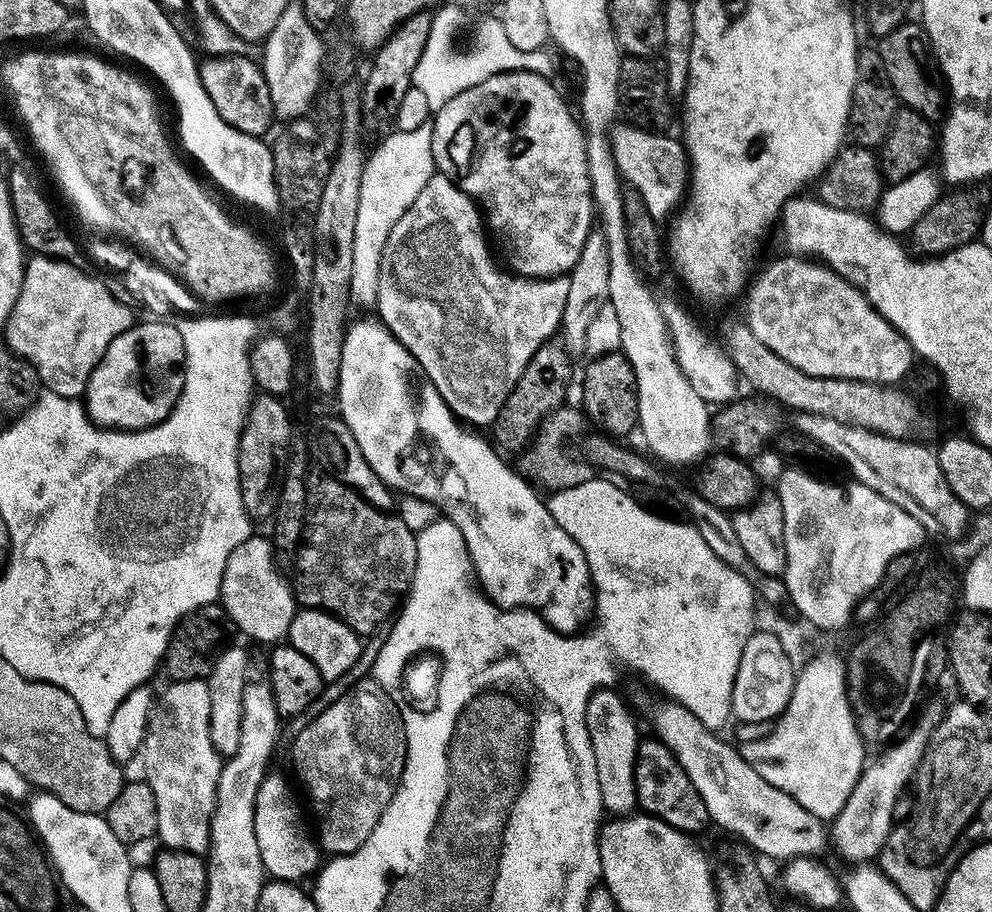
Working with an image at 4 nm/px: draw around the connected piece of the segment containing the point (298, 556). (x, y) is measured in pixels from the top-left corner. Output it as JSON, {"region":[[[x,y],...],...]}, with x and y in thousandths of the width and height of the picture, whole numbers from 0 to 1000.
{"region":[[[311,516],[306,529],[306,586],[296,606],[298,628],[292,632],[292,644],[299,663],[332,671],[353,686],[360,697],[370,700],[392,683],[393,677],[404,666],[411,646],[415,644],[415,630],[421,612],[419,583],[406,570],[406,565],[394,566],[394,560],[379,557],[351,531],[346,531],[342,522],[331,518]]]}

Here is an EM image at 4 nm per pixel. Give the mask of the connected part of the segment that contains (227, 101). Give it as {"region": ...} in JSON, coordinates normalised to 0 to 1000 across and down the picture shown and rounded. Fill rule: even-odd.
{"region":[[[241,59],[209,63],[209,67],[201,71],[202,89],[226,133],[245,146],[265,150],[274,132],[276,133],[277,123],[266,78],[259,67],[257,69],[249,61]]]}

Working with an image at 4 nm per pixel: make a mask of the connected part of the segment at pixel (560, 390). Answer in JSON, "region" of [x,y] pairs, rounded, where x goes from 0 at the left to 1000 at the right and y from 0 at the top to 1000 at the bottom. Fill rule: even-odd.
{"region":[[[557,371],[542,379],[530,406],[526,406],[526,414],[522,414],[518,428],[514,428],[499,465],[495,466],[494,482],[501,496],[513,498],[512,496],[526,495],[535,482],[538,482],[538,475],[551,462],[548,459],[559,447],[568,445],[569,438],[573,434],[573,420],[577,417],[576,394],[578,395],[578,391],[569,380],[568,372]]]}

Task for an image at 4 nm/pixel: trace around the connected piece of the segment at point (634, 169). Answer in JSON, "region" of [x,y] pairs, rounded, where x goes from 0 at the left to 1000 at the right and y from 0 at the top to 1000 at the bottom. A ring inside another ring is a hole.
{"region":[[[636,134],[618,135],[615,141],[617,172],[625,188],[628,201],[647,213],[651,230],[661,242],[668,242],[668,237],[676,238],[686,227],[696,202],[696,181],[694,168],[686,155],[677,149],[669,149],[668,144],[642,140]]]}

